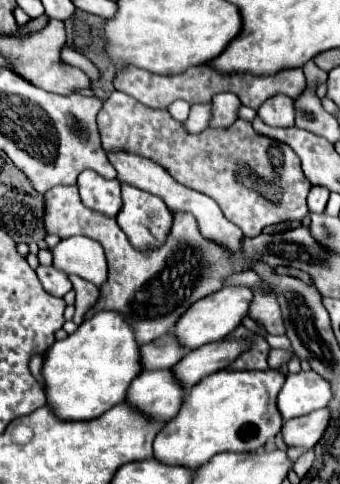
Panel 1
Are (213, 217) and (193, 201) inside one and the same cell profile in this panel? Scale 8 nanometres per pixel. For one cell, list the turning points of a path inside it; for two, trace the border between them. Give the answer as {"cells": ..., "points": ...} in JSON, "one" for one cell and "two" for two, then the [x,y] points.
{"cells":"one","points":[[202,210]]}

